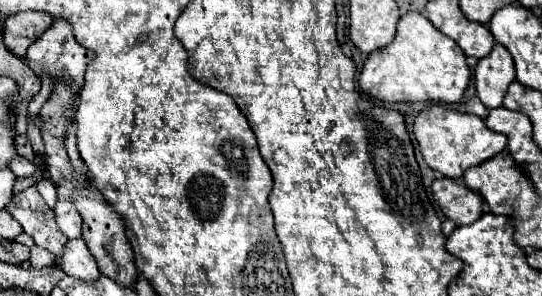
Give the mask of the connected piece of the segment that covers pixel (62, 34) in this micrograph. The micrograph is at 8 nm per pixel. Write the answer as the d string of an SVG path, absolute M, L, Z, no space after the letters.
M55 20L53 26L27 50L27 60L31 70L41 78L41 76L49 76L53 80L53 86L59 84L61 80L67 80L71 90L75 92L75 96L79 96L83 82L85 82L85 68L87 64L93 60L93 52L85 50L83 46L77 46L77 40L73 38L71 26L65 20Z

